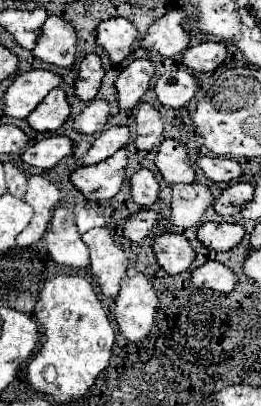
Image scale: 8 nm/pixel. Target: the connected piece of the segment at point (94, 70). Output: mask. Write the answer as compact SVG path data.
M88 54L82 64L80 64L80 72L78 72L78 82L76 82L76 94L80 100L88 102L96 96L102 80L104 80L104 66L102 66L102 58L96 54Z

